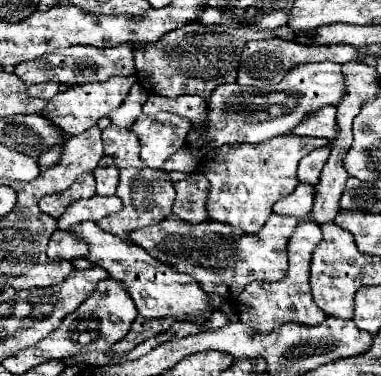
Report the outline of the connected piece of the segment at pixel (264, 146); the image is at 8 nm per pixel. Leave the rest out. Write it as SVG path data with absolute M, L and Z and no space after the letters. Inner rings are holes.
M283 134L259 144L231 144L207 150L207 154L199 160L197 170L201 170L211 182L211 192L207 198L209 220L237 226L249 234L261 230L261 226L271 214L273 204L283 196L291 194L299 184L297 162L309 150L319 148L323 142L327 144L329 140ZM291 150L295 154L291 154Z

